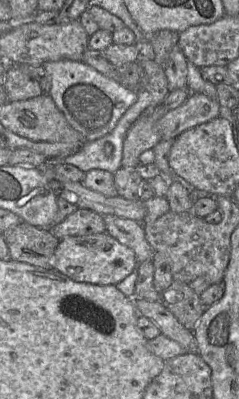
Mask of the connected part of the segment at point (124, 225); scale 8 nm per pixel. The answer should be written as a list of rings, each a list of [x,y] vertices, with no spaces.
[[[113,215],[102,216],[106,225],[106,233],[132,249],[139,264],[152,261],[155,252],[146,239],[144,227],[141,223]]]

